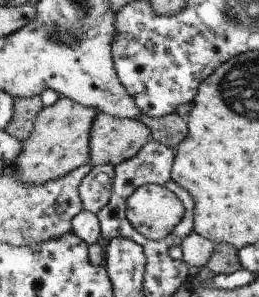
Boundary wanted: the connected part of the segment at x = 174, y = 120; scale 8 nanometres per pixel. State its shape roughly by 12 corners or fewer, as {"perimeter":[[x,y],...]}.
{"perimeter":[[176,112],[158,118],[140,114],[154,141],[175,149],[189,132]]}

